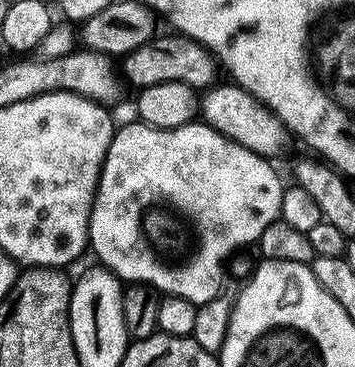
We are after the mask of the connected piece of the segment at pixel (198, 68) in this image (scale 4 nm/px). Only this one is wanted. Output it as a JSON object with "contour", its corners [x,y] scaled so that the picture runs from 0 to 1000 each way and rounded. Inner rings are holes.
{"contour":[[[439,98],[437,109],[386,128],[372,144],[355,147],[341,166],[344,207],[355,218],[361,210],[375,229],[392,232],[394,245],[408,245],[423,232],[476,226],[479,221],[521,226],[552,248],[580,248],[597,240],[611,221],[606,207],[614,204],[617,193],[623,196],[623,177],[608,150],[541,101],[490,98]]]}

